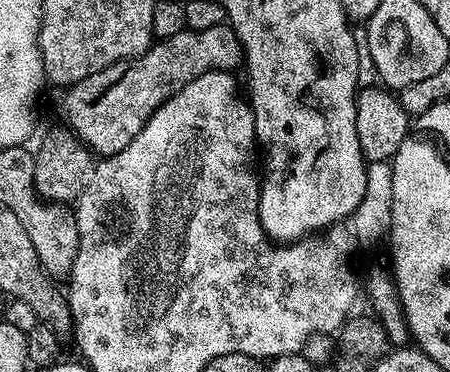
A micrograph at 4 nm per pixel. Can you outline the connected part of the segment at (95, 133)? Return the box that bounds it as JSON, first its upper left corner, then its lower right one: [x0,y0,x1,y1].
[61,26,243,157]

